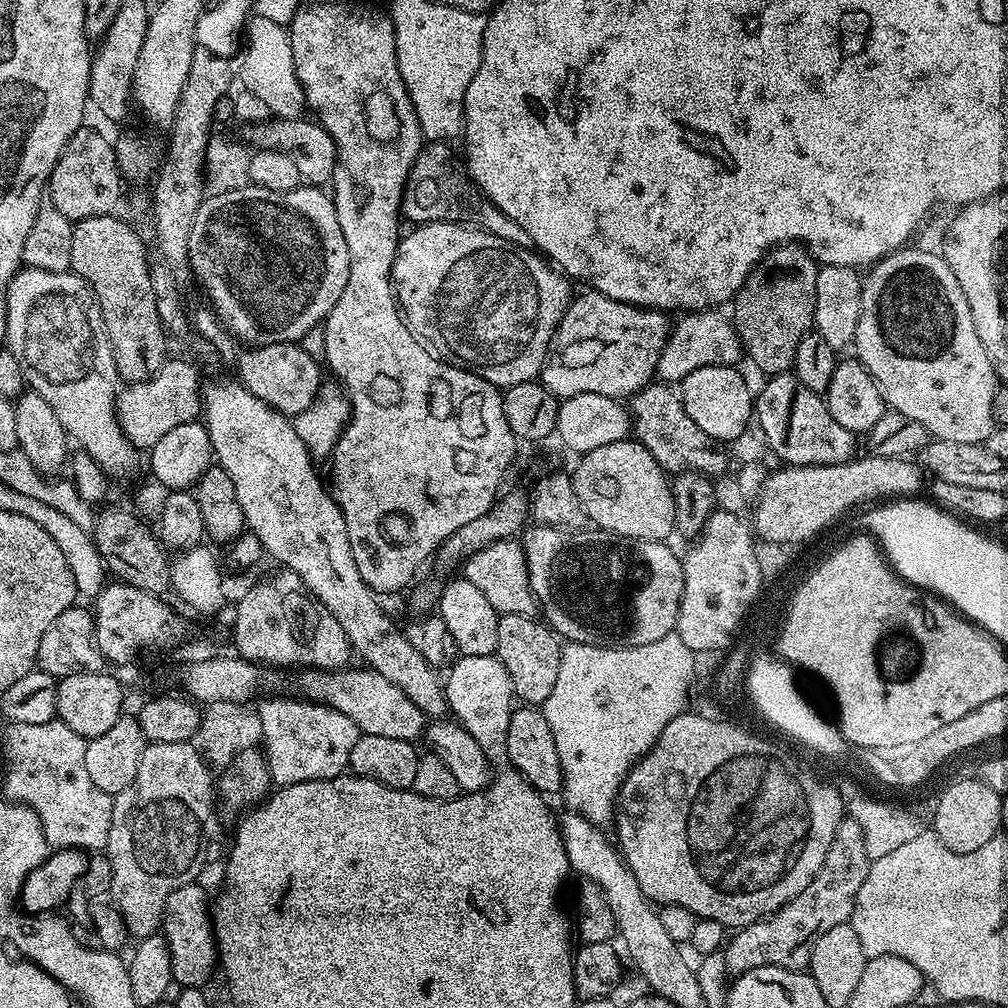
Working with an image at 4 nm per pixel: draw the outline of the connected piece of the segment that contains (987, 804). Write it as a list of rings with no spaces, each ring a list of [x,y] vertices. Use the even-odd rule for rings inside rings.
[[[964,780],[949,783],[948,789],[937,799],[937,810],[930,816],[931,827],[937,838],[951,852],[970,854],[970,850],[978,850],[978,846],[986,846],[990,838],[1001,831],[1002,796],[981,780]]]

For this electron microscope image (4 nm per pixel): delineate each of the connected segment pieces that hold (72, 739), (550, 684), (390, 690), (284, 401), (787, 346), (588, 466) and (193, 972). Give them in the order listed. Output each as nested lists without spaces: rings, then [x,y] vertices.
[[[60,719],[50,722],[25,724],[8,724],[4,732],[4,752],[12,759],[12,769],[8,772],[7,795],[13,801],[27,804],[35,810],[42,822],[44,837],[49,849],[78,848],[81,850],[104,850],[108,846],[110,818],[112,817],[113,797],[98,790],[86,770],[86,746],[88,741],[82,734],[74,734],[70,726]]]
[[[506,614],[498,622],[498,646],[495,655],[510,674],[512,691],[517,701],[528,706],[543,706],[558,679],[558,662],[562,644],[547,624],[530,616]]]
[[[345,666],[339,670],[326,668],[306,668],[297,671],[296,688],[301,697],[311,700],[314,704],[324,704],[327,708],[338,710],[354,722],[365,736],[382,734],[382,738],[402,738],[403,740],[419,741],[426,732],[426,717],[394,682],[382,678],[372,668]]]
[[[299,343],[271,344],[270,346],[248,346],[236,360],[239,383],[258,398],[285,414],[295,414],[306,410],[316,399],[322,387],[317,357],[311,356]]]
[[[793,242],[778,244],[768,252],[734,297],[736,309],[730,312],[730,319],[740,337],[740,346],[748,356],[768,376],[778,376],[782,372],[792,372],[798,354],[798,342],[814,328],[814,286],[818,265],[807,248]]]
[[[639,440],[610,442],[610,446],[598,446],[577,460],[576,469],[570,472],[576,502],[597,529],[631,540],[667,541],[668,535],[673,535],[675,498],[669,477]]]
[[[201,883],[187,884],[174,890],[167,898],[161,931],[170,946],[173,983],[183,988],[201,988],[207,985],[212,968],[218,962],[215,928],[212,926],[210,898]]]

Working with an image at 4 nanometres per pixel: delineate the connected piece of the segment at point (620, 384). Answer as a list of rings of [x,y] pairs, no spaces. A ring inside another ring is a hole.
[[[584,290],[581,296],[579,293],[568,305],[562,322],[556,327],[556,335],[548,349],[548,359],[545,360],[538,379],[546,386],[546,390],[550,390],[558,398],[578,394],[631,398],[646,385],[653,383],[658,358],[662,356],[662,346],[666,346],[669,331],[669,317],[655,308],[635,308],[632,304],[618,302],[601,292]]]

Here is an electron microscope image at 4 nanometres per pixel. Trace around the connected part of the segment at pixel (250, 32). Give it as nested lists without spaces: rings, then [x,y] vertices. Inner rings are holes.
[[[257,14],[253,15],[247,23],[246,43],[239,60],[238,76],[240,80],[244,79],[243,87],[262,102],[266,102],[269,113],[275,119],[299,120],[305,115],[304,91],[296,77],[294,54],[285,25]]]

